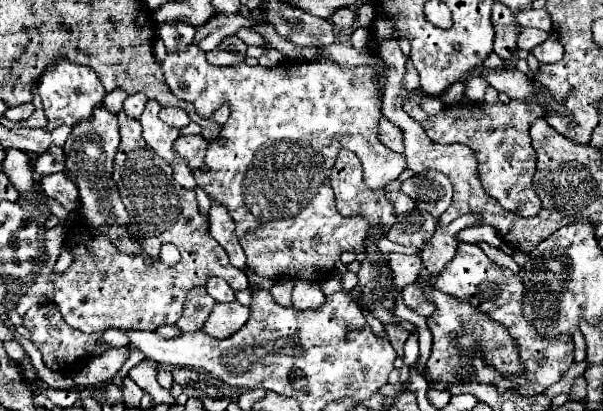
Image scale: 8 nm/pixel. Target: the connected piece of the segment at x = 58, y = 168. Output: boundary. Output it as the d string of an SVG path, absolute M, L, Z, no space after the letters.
M51 147L49 151L37 155L35 171L41 173L41 175L65 171L65 155L63 155L63 149L61 147Z

